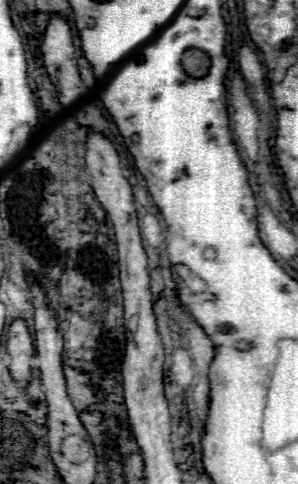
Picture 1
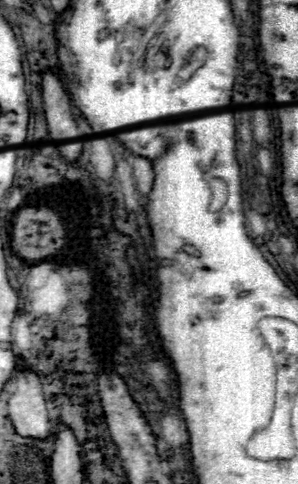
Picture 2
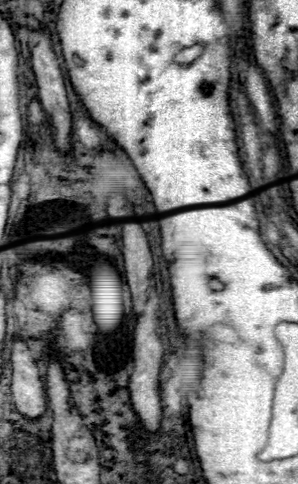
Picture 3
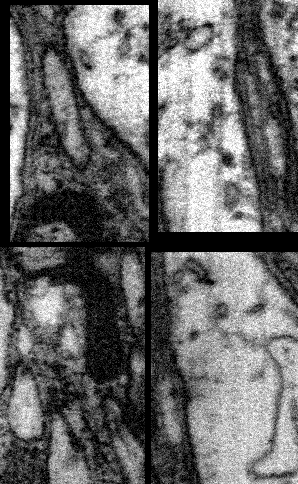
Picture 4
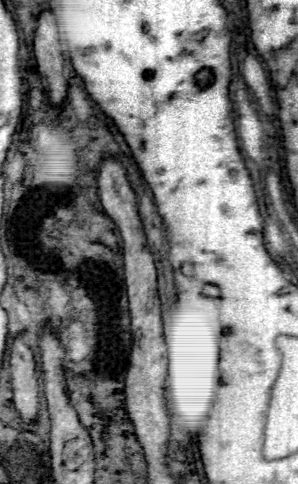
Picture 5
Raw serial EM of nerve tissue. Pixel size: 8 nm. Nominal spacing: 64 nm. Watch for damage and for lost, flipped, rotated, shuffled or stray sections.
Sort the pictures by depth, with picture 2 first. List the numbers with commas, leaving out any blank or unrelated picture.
2, 4, 3, 5, 1

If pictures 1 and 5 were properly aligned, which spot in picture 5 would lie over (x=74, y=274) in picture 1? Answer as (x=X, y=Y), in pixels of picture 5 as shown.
(x=79, y=287)

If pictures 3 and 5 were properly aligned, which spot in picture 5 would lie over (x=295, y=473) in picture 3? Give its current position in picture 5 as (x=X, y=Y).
(x=295, y=475)

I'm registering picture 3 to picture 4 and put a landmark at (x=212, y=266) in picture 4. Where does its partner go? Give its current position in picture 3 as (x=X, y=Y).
(x=207, y=244)

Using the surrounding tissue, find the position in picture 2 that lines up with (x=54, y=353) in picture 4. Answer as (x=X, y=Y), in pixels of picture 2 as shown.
(x=55, y=342)

